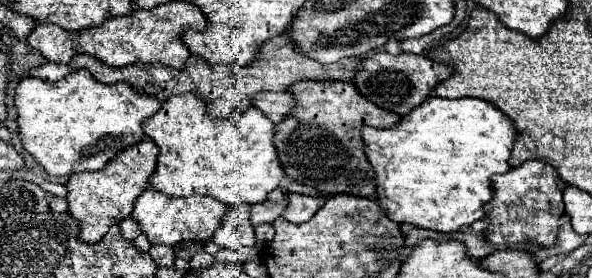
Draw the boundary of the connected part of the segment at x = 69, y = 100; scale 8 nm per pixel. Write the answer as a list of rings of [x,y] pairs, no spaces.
[[[86,68],[74,70],[58,82],[44,82],[40,78],[22,78],[16,86],[16,108],[18,108],[18,126],[20,138],[36,162],[44,166],[44,170],[52,176],[70,176],[74,172],[84,170],[100,170],[104,168],[118,152],[142,142],[146,134],[142,132],[142,122],[148,116],[154,116],[162,100],[134,90],[126,82],[118,84],[102,84],[98,82]]]

